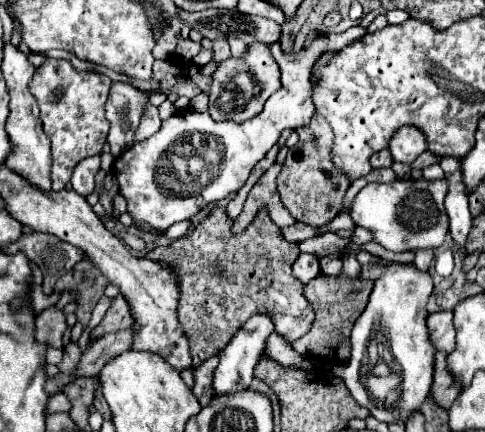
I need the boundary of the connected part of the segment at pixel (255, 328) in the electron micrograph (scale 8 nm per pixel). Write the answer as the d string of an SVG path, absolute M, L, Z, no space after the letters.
M256 314L256 316L252 316L252 320L248 320L246 324L240 326L236 336L232 336L232 340L222 350L218 350L216 356L220 358L220 364L214 370L214 390L218 396L228 394L228 392L234 394L234 392L246 390L252 384L254 368L260 362L260 358L264 356L266 340L272 332L274 332L272 320L266 314Z

